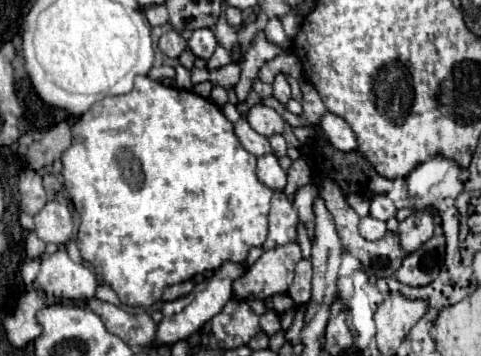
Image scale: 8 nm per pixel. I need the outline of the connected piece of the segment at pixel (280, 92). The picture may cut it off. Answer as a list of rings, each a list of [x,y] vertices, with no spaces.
[[[278,73],[274,79],[273,96],[282,103],[288,103],[288,99],[290,99],[290,85],[288,85],[284,73]]]

